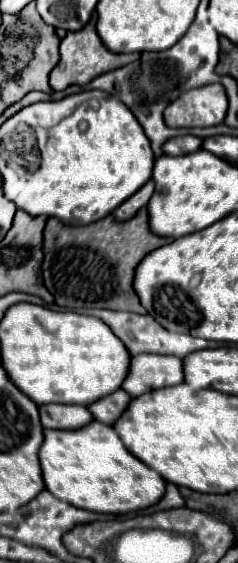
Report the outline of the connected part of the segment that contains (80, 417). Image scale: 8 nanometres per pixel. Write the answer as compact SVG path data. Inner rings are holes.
M45 404L39 406L41 422L45 428L53 430L77 430L93 422L93 414L85 406L67 406L67 404Z

